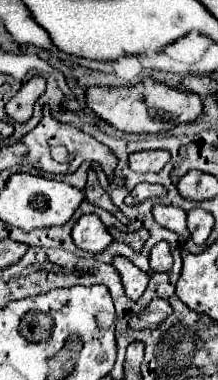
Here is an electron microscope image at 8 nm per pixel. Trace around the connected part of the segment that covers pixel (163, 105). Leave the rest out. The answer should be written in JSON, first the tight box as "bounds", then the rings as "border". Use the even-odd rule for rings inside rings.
{"bounds":[88,78,202,132],"border":[[[146,78],[134,88],[90,88],[88,94],[88,106],[108,124],[122,132],[166,132],[182,122],[192,122],[202,112],[202,100],[200,96],[192,92],[182,92],[168,88],[164,84],[158,84],[152,78]]]}

